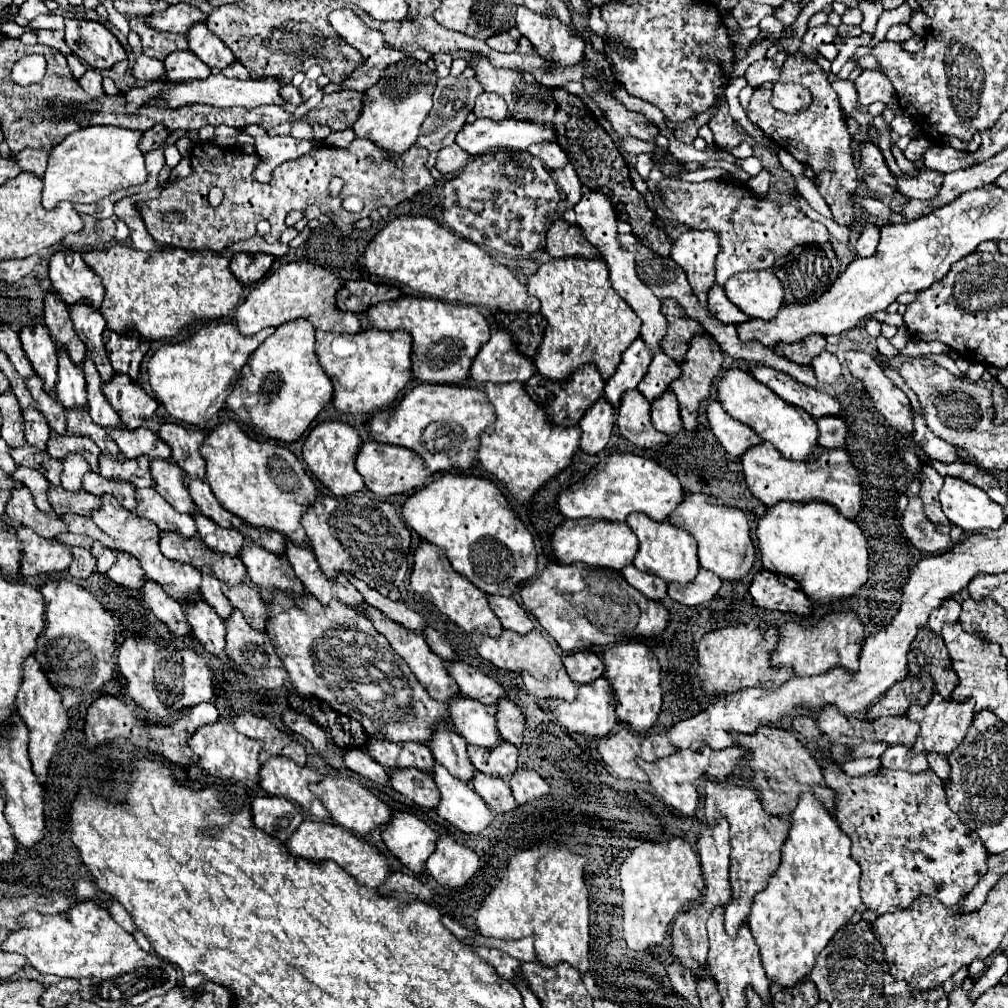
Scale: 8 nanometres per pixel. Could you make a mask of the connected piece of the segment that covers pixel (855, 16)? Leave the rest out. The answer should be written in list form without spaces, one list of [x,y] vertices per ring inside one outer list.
[[[847,8],[841,17],[841,21],[847,25],[859,26],[863,21],[862,13],[858,8]]]

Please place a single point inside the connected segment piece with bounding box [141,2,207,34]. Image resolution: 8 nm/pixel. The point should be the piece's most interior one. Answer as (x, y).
(178, 17)

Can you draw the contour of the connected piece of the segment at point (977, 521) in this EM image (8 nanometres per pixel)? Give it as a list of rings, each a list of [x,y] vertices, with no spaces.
[[[945,478],[939,500],[945,516],[965,532],[979,532],[983,528],[997,530],[999,522],[1007,522],[1001,504],[993,502],[981,488],[959,478]]]

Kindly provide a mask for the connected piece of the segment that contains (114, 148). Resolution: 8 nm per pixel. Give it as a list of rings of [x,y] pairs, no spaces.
[[[89,126],[69,134],[65,142],[51,150],[49,166],[43,174],[43,206],[51,210],[63,200],[73,204],[89,204],[117,190],[145,184],[149,172],[145,168],[145,156],[139,150],[141,136],[143,132],[119,126]]]

